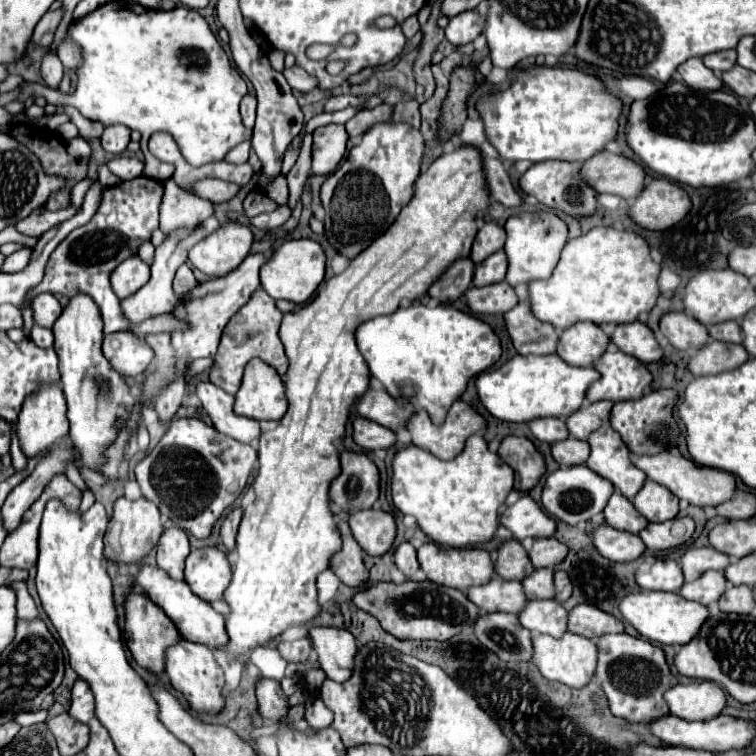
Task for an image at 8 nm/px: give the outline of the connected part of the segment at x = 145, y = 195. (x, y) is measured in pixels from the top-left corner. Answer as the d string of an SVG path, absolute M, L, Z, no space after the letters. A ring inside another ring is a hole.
M135 177L123 181L117 187L105 189L105 195L102 195L95 217L85 227L75 229L61 245L57 245L57 249L51 253L45 265L43 281L35 285L31 291L27 291L29 293L27 299L31 301L39 293L61 293L67 299L85 293L97 303L103 317L103 333L107 335L115 331L131 331L143 339L151 333L163 333L163 331L173 331L177 327L185 327L185 321L179 321L171 313L145 319L141 323L131 323L121 311L121 299L113 293L109 285L111 271L121 261L137 253L137 247L151 237L153 229L157 229L161 197L163 197L163 183L147 177Z

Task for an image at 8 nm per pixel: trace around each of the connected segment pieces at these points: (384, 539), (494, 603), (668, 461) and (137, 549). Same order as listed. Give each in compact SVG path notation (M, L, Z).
M361 509L349 515L355 541L367 555L383 555L391 549L397 527L391 513L381 509Z
M491 577L485 585L475 585L465 591L469 601L473 601L483 613L505 611L505 613L521 613L527 599L519 581L505 581Z
M676 447L661 451L657 455L631 455L631 461L647 475L647 479L667 487L673 495L697 507L703 507L703 505L715 507L717 503L723 503L725 499L729 499L729 495L733 495L735 491L735 477L731 473L711 469L711 467L701 467L691 459L685 458Z
M119 497L115 501L113 517L109 521L107 533L105 533L105 557L117 563L133 563L137 565L155 545L161 537L163 525L159 519L159 509L155 503L149 503L145 497L139 497L135 501Z

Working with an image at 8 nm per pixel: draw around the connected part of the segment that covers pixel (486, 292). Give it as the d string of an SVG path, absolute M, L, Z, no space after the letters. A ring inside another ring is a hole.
M501 281L485 287L469 287L465 299L473 313L505 313L515 307L517 293L509 283Z

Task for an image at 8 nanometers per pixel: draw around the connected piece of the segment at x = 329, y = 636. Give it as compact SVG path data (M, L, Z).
M311 625L309 639L317 653L317 663L333 681L345 681L353 671L353 651L357 651L353 635L343 627Z

